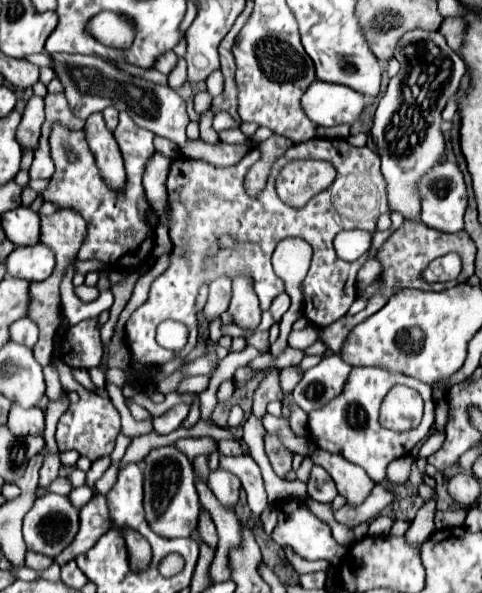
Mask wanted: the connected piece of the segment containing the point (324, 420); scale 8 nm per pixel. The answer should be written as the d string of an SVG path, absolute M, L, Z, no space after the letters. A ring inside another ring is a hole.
M354 366L350 372L350 378L342 390L342 394L332 402L326 404L324 408L318 408L316 412L308 414L308 428L310 428L310 438L314 440L314 444L318 448L324 448L328 452L340 454L346 460L350 460L352 464L362 466L368 476L374 482L382 482L386 478L386 466L400 458L410 454L410 450L428 436L432 424L434 424L434 400L432 400L432 386L414 380L410 376L398 374L398 372L390 372L384 368L376 368L376 366ZM394 384L406 384L410 388L416 388L424 400L424 418L418 424L418 430L406 430L406 432L394 432L388 430L380 424L378 416L380 416L380 404L384 400L384 396L388 394L388 390Z

